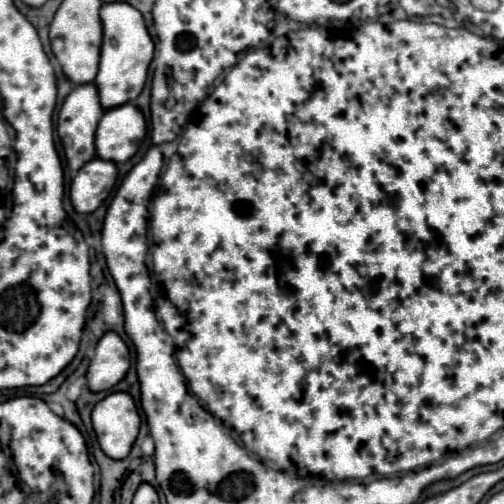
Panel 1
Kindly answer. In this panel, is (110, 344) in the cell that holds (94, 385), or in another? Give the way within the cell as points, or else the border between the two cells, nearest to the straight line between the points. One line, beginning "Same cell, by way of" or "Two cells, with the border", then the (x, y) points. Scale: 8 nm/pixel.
Same cell, by way of (107, 367)

